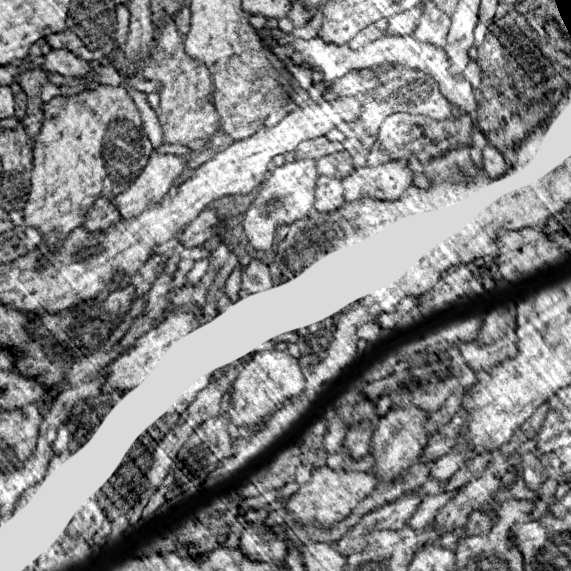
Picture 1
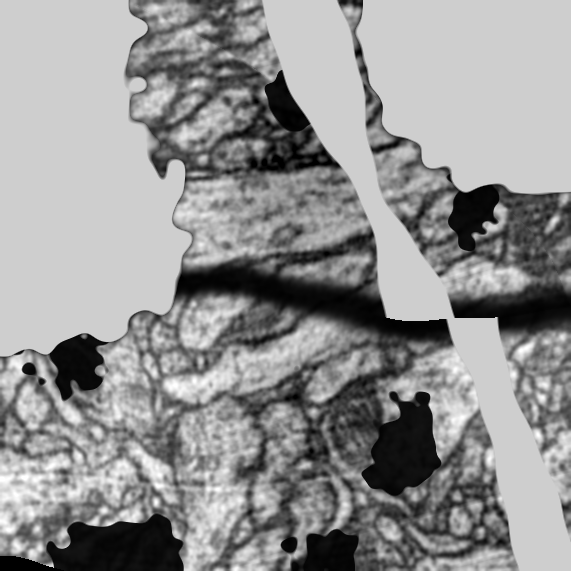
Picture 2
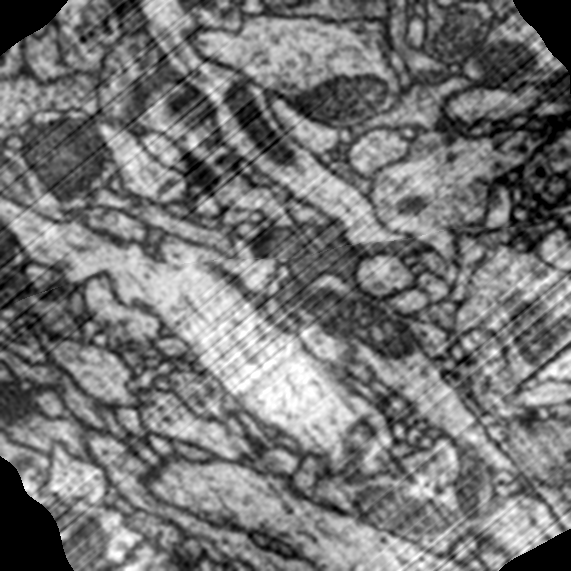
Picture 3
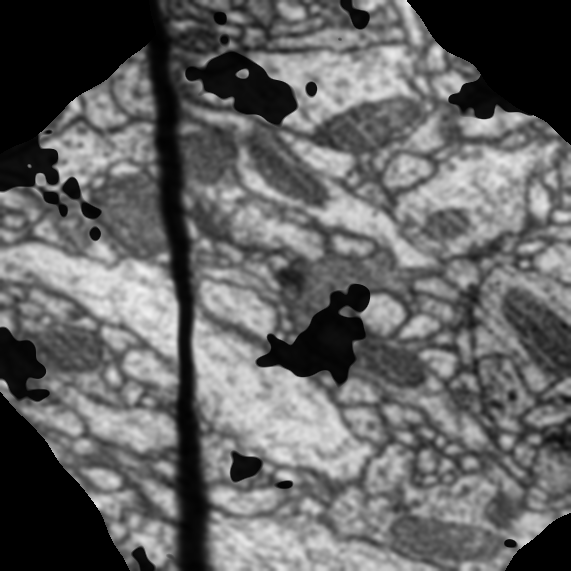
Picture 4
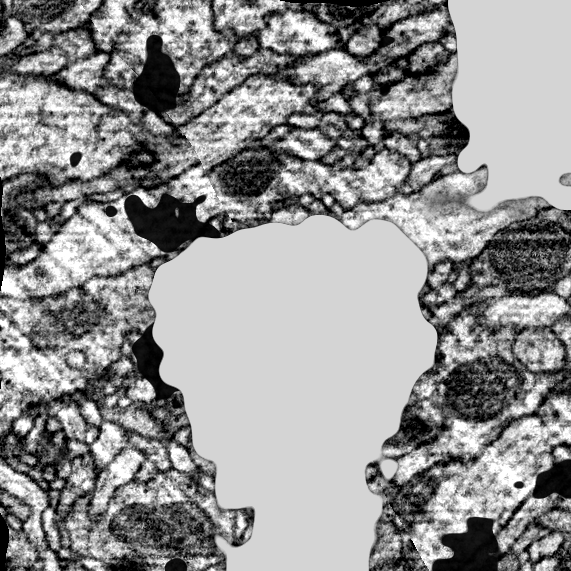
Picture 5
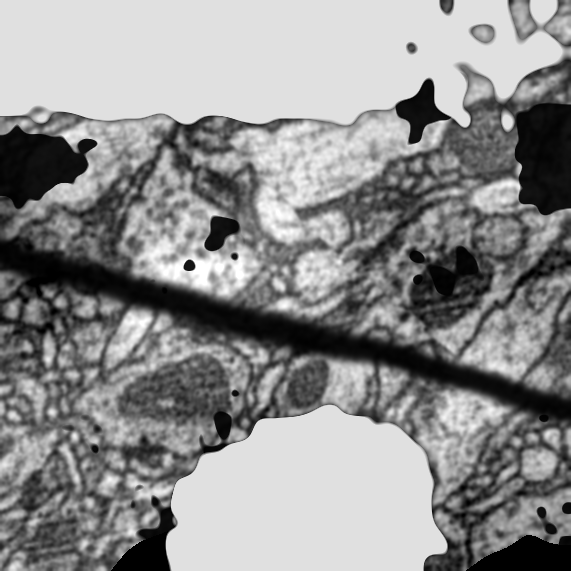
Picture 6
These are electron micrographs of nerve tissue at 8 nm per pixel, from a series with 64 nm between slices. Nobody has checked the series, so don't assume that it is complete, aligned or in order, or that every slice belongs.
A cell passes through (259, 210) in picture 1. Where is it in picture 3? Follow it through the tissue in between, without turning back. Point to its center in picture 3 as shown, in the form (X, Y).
(382, 275)

